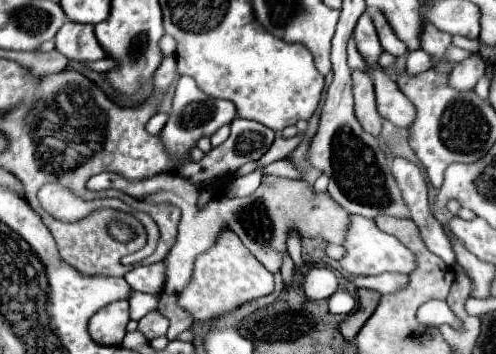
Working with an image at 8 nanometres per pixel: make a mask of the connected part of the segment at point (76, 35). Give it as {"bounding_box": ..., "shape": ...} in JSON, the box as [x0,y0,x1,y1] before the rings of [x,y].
{"bounding_box":[55,21,107,61],"shape":[[[67,21],[55,35],[55,45],[57,45],[57,51],[61,51],[67,59],[73,59],[73,61],[97,61],[107,57],[91,25]]]}

